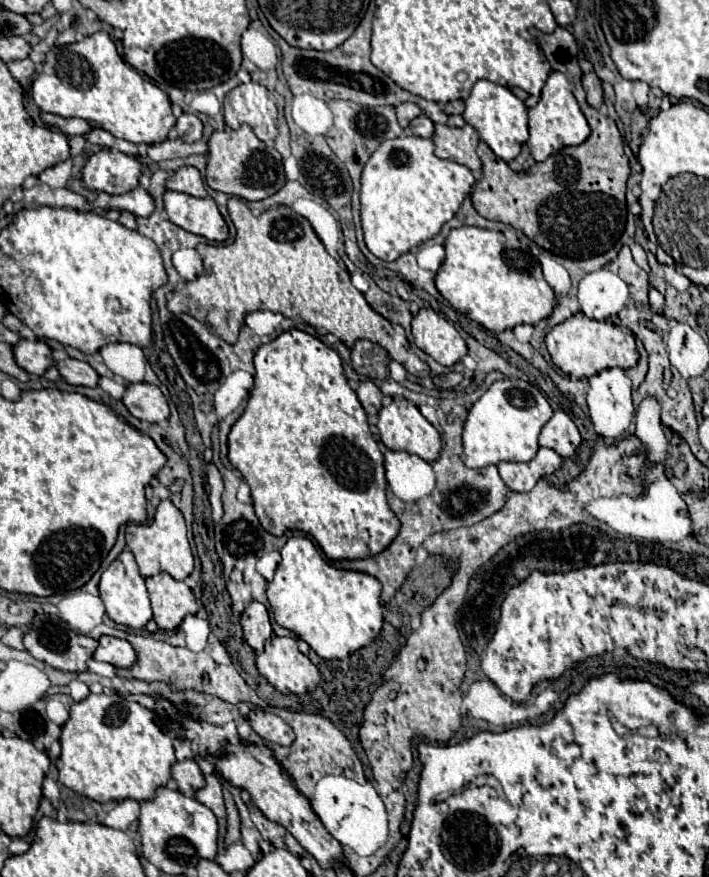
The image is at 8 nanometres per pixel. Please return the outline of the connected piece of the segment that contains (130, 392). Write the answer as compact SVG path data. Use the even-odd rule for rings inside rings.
M130 384L126 388L126 394L122 398L128 412L140 420L146 420L150 424L158 424L170 418L168 402L162 394L162 390L154 384Z

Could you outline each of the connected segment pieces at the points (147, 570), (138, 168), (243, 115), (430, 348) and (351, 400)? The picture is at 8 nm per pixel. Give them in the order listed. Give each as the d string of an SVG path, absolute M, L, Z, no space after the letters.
M162 500L158 504L154 522L150 526L128 526L126 542L128 542L128 548L132 550L132 554L138 562L140 576L148 578L148 576L154 576L158 572L168 572L176 580L184 580L186 576L190 576L190 572L194 568L194 556L192 556L186 532L188 530L186 530L184 516L176 508L176 504L170 500Z
M100 150L88 158L82 170L82 184L92 192L126 194L142 176L142 164L116 150Z
M256 82L240 84L226 94L224 118L226 126L232 130L248 124L262 142L278 136L276 100L264 86Z
M432 308L418 310L412 320L414 344L442 366L452 366L468 352L458 330Z
M290 330L258 348L252 398L228 436L228 458L252 490L254 510L264 530L282 536L286 530L310 534L330 560L360 560L380 554L400 532L400 520L386 500L384 456L372 440L368 416L348 386L336 350L318 338Z

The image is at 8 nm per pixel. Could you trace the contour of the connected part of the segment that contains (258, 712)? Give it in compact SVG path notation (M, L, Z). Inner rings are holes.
M256 708L248 714L248 724L258 736L262 736L268 742L274 742L280 746L290 746L294 742L292 728L280 716L272 712L264 712L262 708Z

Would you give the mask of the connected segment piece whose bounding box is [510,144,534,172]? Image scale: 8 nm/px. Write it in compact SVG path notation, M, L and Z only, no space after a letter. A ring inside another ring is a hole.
M524 144L524 146L522 146L522 152L520 152L512 162L510 162L510 168L516 170L516 172L524 172L524 170L528 170L532 164L534 164L534 158L530 156L528 146Z

